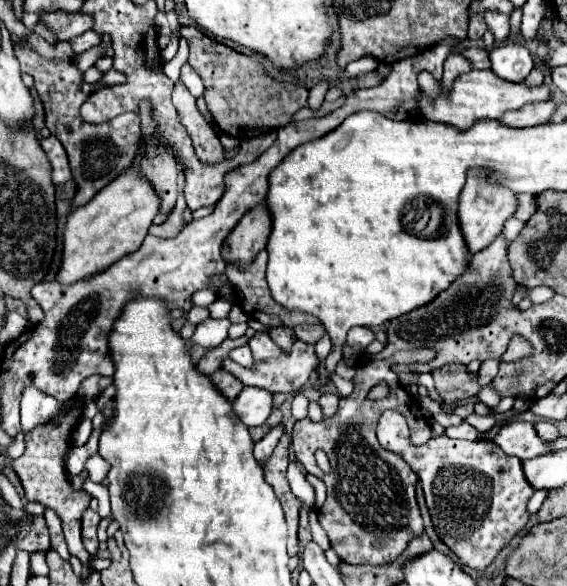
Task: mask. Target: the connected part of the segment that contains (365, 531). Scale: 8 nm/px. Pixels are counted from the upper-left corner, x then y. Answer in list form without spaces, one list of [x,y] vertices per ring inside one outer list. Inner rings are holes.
[[[375,360],[369,364],[363,364],[361,368],[357,368],[355,374],[355,390],[351,396],[341,398],[339,400],[339,410],[335,416],[321,420],[321,422],[311,422],[309,418],[295,422],[293,426],[293,450],[297,460],[305,466],[305,470],[317,478],[321,478],[327,486],[327,500],[319,512],[319,522],[325,528],[329,540],[331,540],[331,548],[337,552],[337,556],[347,562],[347,564],[369,564],[369,566],[381,566],[381,564],[389,564],[393,562],[399,554],[405,552],[407,544],[415,538],[425,534],[425,526],[419,514],[419,506],[415,500],[415,484],[417,484],[417,474],[409,468],[409,464],[405,460],[401,460],[401,456],[397,456],[395,452],[389,452],[385,448],[381,448],[377,436],[375,436],[375,426],[379,416],[385,410],[397,410],[405,416],[407,424],[409,424],[409,432],[411,432],[411,442],[415,446],[425,444],[432,438],[432,429],[427,422],[427,418],[421,414],[421,406],[415,398],[411,398],[411,394],[399,384],[397,374],[387,366],[387,362],[383,360]],[[379,382],[385,382],[389,386],[389,396],[381,398],[381,400],[371,400],[367,394],[373,386],[377,386]],[[323,450],[331,462],[331,472],[323,472],[317,462],[315,462],[315,452]]]

